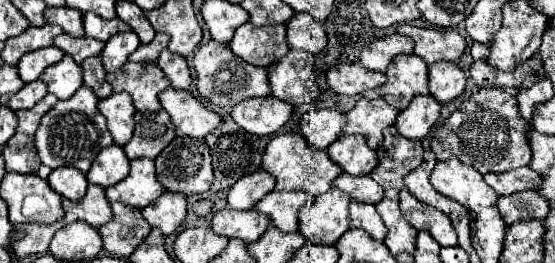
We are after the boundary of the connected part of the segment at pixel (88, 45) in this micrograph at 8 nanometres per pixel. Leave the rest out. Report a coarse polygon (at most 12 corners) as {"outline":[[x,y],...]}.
{"outline":[[59,34],[55,46],[71,54],[77,64],[99,56],[105,42],[81,36]]}

